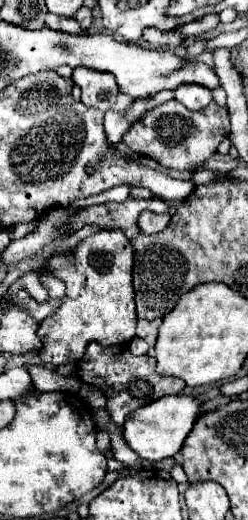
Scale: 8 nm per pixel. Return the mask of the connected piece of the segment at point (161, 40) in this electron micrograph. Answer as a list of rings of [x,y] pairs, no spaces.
[[[145,28],[143,40],[151,46],[179,46],[183,42],[179,32],[161,32],[157,28]]]

